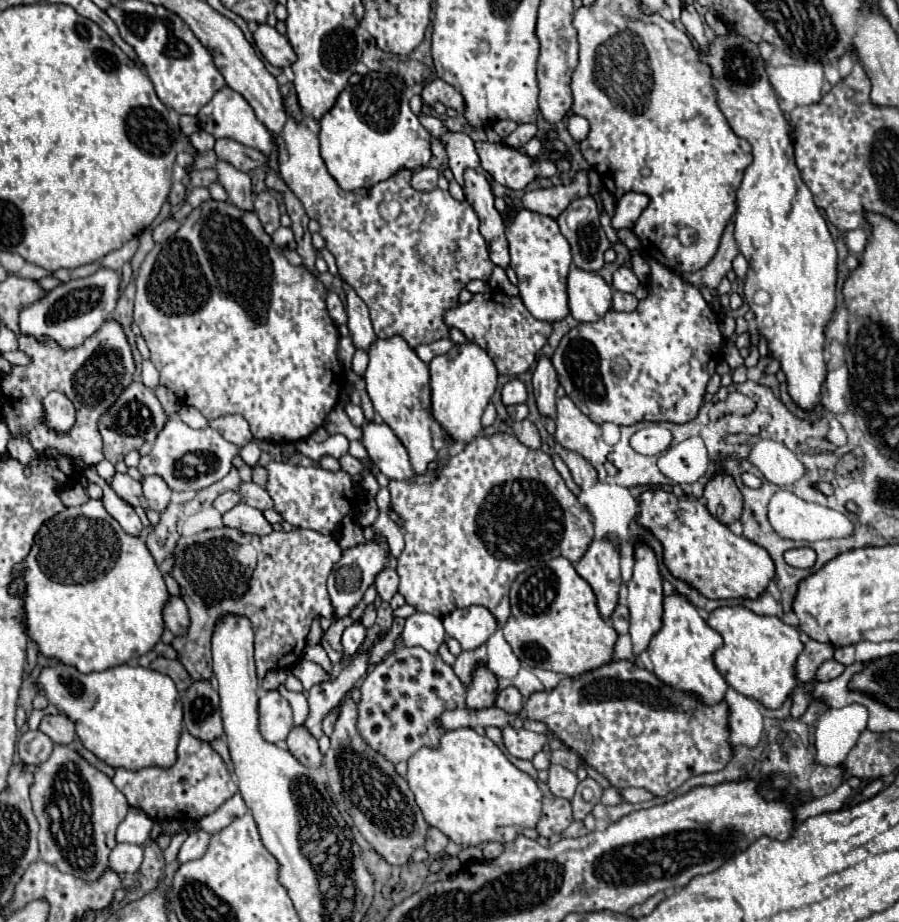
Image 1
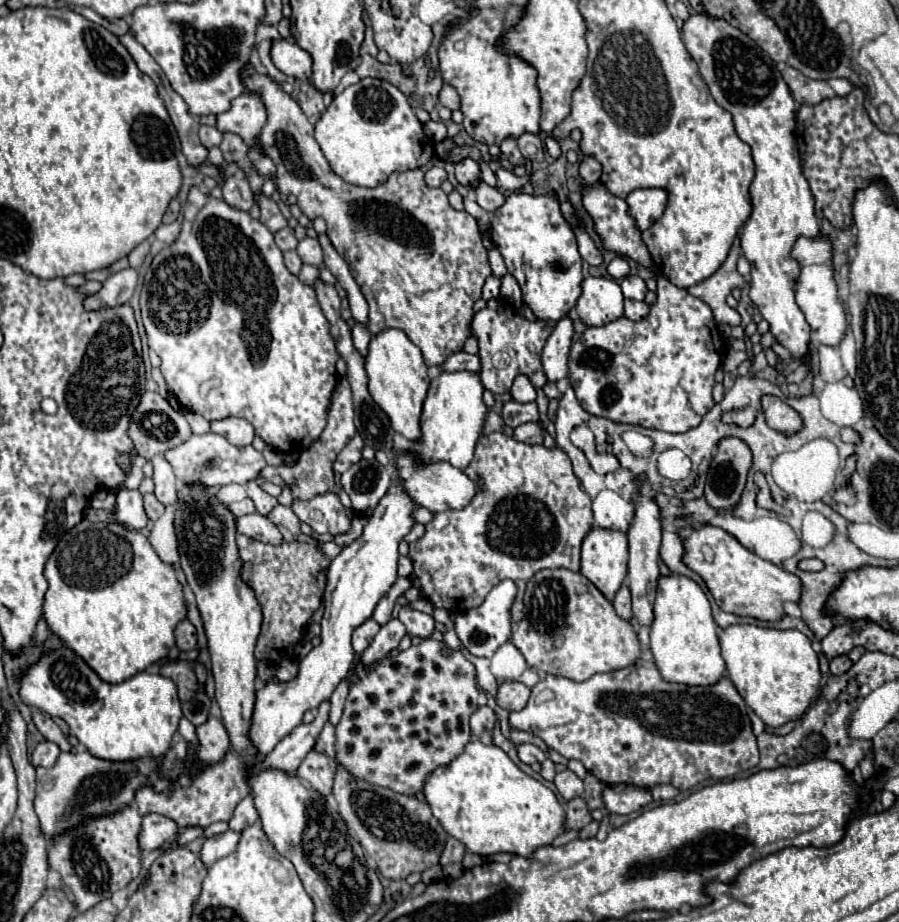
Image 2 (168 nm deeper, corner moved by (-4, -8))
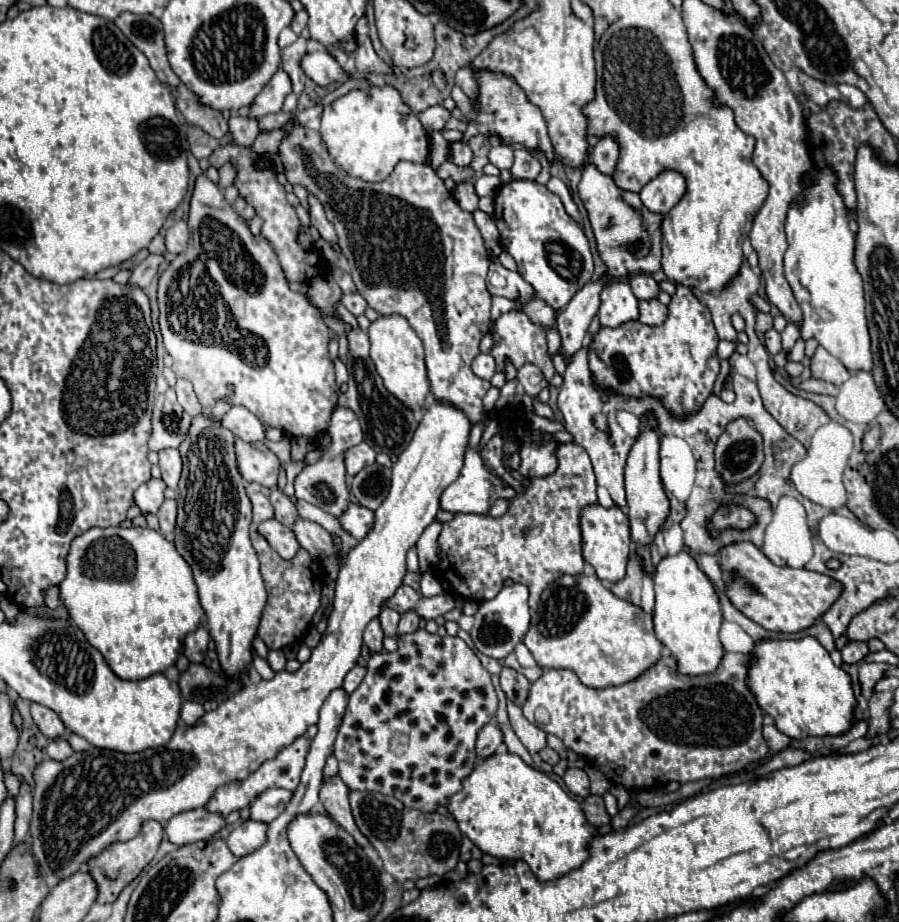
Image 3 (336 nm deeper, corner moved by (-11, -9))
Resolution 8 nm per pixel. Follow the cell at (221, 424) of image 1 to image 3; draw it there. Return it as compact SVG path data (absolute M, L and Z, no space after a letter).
M232 407L224 415L222 425L230 429L238 439L244 439L248 443L256 443L264 439L264 425L246 407Z

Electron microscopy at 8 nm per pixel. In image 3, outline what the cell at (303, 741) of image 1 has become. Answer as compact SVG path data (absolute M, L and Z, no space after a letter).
M332 777L332 779L328 779L322 785L322 789L320 789L320 801L322 801L326 813L342 829L346 829L360 847L368 847L370 845L368 839L360 833L360 829L354 823L354 817L352 817L352 811L350 811L350 803L348 803L348 793L350 793L350 789L342 783L342 779L340 777Z

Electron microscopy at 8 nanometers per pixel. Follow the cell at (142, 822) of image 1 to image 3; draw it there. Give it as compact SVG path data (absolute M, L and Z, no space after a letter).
M206 807L192 809L172 817L166 823L166 837L176 845L196 843L210 839L226 825L226 819L220 813L210 813Z

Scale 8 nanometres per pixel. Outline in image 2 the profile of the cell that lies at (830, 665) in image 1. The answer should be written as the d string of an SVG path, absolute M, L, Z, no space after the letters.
M845 654L845 656L839 656L839 658L833 658L833 660L829 662L829 670L831 670L831 674L833 674L833 676L845 674L851 666L853 666L853 662L849 660L849 656L847 656L847 654Z

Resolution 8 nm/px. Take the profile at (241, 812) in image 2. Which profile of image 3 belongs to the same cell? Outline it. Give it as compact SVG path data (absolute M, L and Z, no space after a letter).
M270 789L264 791L250 807L250 819L254 821L264 821L264 823L272 823L290 803L292 799L292 791L286 789Z

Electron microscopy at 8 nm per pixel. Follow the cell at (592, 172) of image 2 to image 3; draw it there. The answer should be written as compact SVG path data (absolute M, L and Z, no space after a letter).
M604 135L604 137L598 139L596 147L592 149L590 159L602 173L610 175L610 173L614 173L614 167L616 167L616 161L618 161L618 153L620 153L620 147L618 147L616 139L612 135Z

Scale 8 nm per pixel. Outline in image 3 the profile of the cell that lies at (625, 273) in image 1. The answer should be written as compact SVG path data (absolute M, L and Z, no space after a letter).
M646 273L634 275L632 281L630 281L630 287L632 287L632 291L634 291L634 295L638 299L654 299L660 293L660 287L654 281L654 277L652 275L646 275Z

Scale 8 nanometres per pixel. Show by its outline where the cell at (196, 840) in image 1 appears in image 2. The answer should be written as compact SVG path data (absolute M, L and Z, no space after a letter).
M227 830L225 834L217 834L213 838L207 838L201 848L201 862L205 866L211 866L211 862L231 854L239 842L239 834Z

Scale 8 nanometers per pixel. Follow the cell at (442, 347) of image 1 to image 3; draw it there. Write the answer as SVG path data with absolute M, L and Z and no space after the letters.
M480 353L480 355L474 359L472 369L474 369L474 373L476 373L478 377L482 377L482 379L490 381L490 379L492 379L492 375L496 373L496 363L494 363L494 357L492 357L490 353Z

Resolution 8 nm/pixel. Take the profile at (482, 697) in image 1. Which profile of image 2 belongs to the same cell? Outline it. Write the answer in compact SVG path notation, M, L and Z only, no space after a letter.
M479 706L477 712L471 716L471 730L479 734L483 728L495 726L495 712L489 706Z

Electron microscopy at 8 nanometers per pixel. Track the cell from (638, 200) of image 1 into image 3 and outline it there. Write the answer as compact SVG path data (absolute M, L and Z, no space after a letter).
M666 169L644 185L644 189L640 191L640 199L650 211L666 215L670 207L674 207L678 199L682 199L684 191L686 191L684 175L680 171Z

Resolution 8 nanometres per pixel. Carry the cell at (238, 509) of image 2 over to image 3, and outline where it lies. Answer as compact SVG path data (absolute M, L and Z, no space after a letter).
M252 493L250 501L254 505L254 523L262 523L266 519L274 519L274 507L270 499L262 493Z

